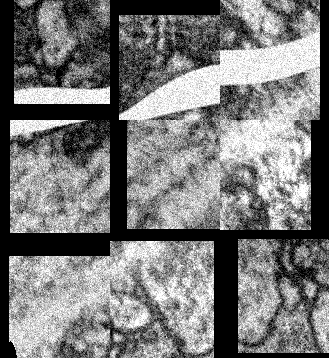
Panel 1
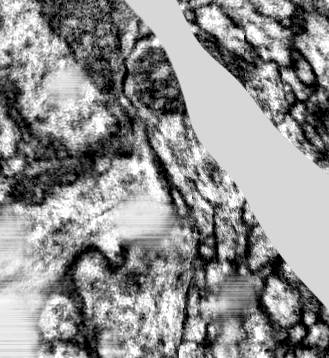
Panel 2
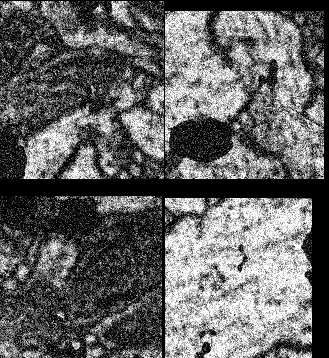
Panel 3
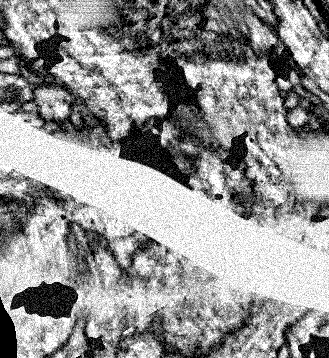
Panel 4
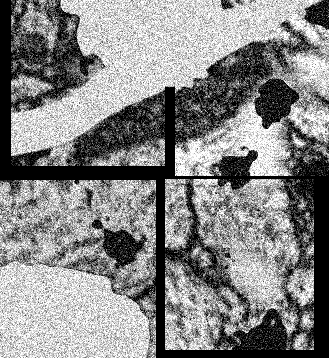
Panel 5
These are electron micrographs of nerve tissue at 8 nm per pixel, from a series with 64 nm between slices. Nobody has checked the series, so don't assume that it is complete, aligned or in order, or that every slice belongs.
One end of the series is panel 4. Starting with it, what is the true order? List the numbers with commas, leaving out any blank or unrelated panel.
4, 2, 1, 5, 3

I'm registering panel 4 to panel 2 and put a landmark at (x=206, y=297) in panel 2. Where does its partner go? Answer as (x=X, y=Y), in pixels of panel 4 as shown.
(x=279, y=308)

